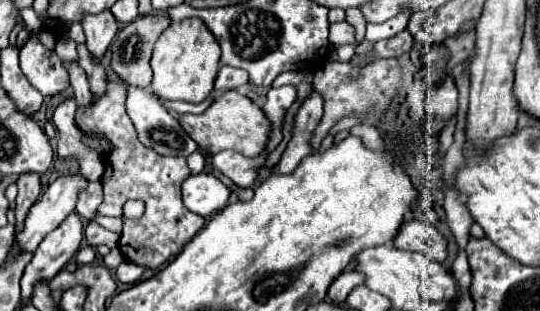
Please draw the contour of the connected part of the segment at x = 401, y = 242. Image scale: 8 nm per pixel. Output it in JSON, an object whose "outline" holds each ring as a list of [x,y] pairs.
{"outline":[[[413,218],[413,220],[407,220],[407,224],[401,226],[397,238],[393,240],[393,246],[401,248],[401,250],[415,250],[415,252],[423,252],[427,254],[429,258],[433,258],[435,262],[443,262],[447,258],[447,242],[443,238],[443,234]]]}

